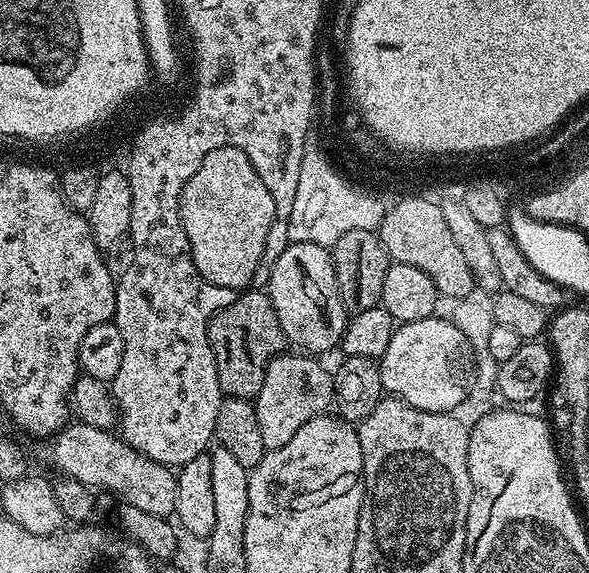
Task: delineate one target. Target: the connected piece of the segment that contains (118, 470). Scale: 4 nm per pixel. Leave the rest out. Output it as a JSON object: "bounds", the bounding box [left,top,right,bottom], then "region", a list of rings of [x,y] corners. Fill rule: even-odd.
{"bounds":[50,422,177,517],"region":[[[70,422],[53,437],[52,443],[50,456],[55,466],[62,468],[61,475],[65,479],[80,482],[90,490],[103,488],[106,492],[115,492],[122,502],[147,514],[169,517],[173,513],[177,475],[160,462],[128,446],[121,435],[81,422]]]}

